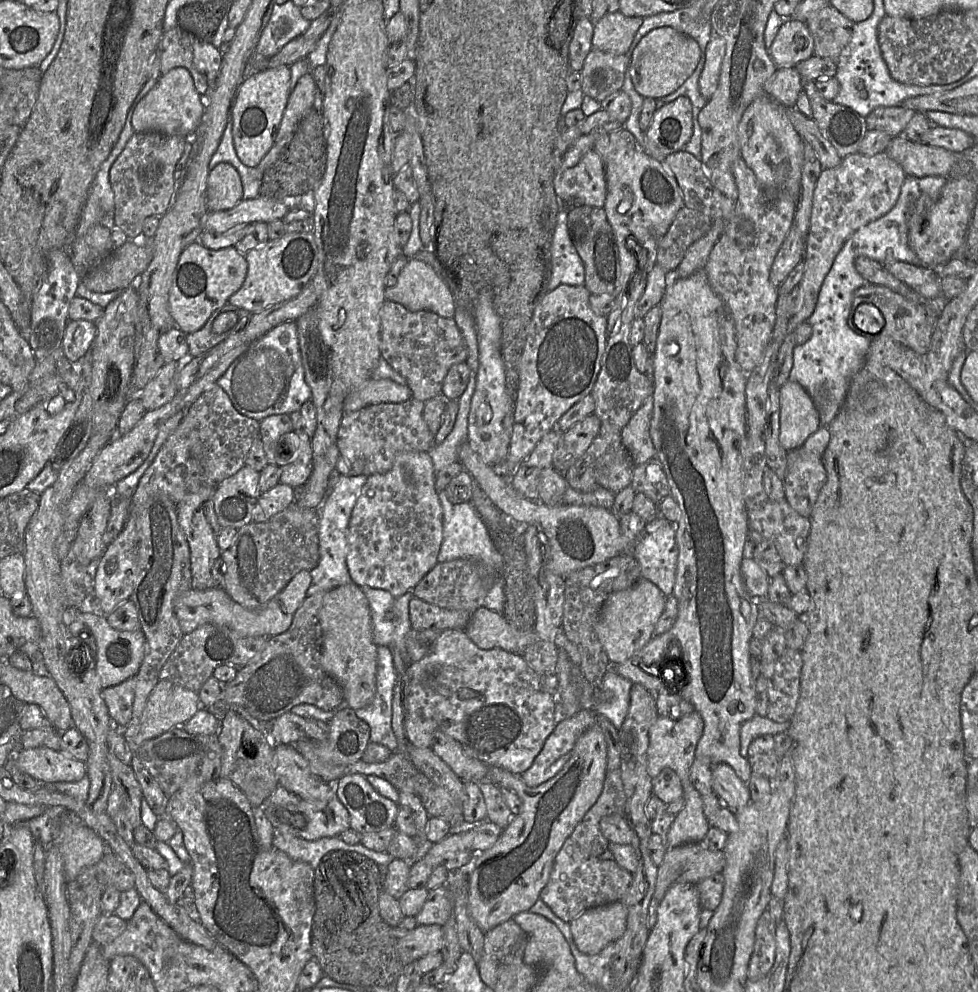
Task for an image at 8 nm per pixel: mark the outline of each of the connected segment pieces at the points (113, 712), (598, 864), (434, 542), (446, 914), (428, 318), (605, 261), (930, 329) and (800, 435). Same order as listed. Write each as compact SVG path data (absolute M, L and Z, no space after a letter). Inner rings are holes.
M136 675L116 686L104 688L101 691L112 723L120 729L126 727L131 720L135 686Z
M567 838L558 852L549 880L540 893L540 899L565 922L570 923L585 911L620 901L629 889L633 874L614 860L601 860L583 852Z
M410 451L398 454L390 471L367 477L366 483L353 508L348 526L348 552L346 556L346 565L352 583L359 587L367 586L375 589L383 589L394 597L412 590L437 563L439 549L442 543L442 529L442 508L435 489L435 471L429 453Z
M445 885L428 891L427 899L415 916L417 925L443 926L452 915L452 898Z
M385 300L380 309L380 357L406 379L412 398L425 402L441 394L449 369L465 363L468 350L453 318L420 310L412 312L393 301Z
M570 206L567 208L567 229L585 268L585 287L593 295L621 296L624 293L619 250L604 208Z
M866 284L856 290L853 295L851 306L851 322L853 326L856 310L863 304L872 304L880 310L885 323L879 336L886 335L904 347L908 347L920 354L927 354L931 346L935 323L926 304L907 299L902 294L886 286Z
M788 381L781 387L779 441L785 450L800 448L821 426L812 398L799 383Z

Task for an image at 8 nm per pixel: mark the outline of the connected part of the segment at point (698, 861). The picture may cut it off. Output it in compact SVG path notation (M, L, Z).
M689 843L668 848L658 866L655 890L649 904L647 925L649 931L657 921L657 909L667 890L677 882L696 885L725 866L723 851L708 850L702 843Z

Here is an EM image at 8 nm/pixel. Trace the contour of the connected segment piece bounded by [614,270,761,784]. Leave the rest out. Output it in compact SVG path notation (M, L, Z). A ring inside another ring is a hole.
M676 270L668 271L666 284L666 292L659 303L661 322L653 354L653 392L651 395L653 409L649 432L655 448L655 458L660 462L665 472L671 496L676 500L680 509L680 516L675 524L679 556L673 591L673 595L678 600L678 617L668 632L655 635L634 656L621 664L614 665L614 667L619 675L633 683L641 684L653 695L658 694L666 687L670 689L667 680L676 678L674 684L679 688L678 694L694 706L694 710L701 715L704 721L703 734L698 742L695 758L708 757L714 765L728 764L741 781L748 784L752 775L752 767L748 758L743 758L740 754L740 728L744 722L756 714L756 680L753 677L749 645L753 637L753 628L761 615L758 607L759 601L749 594L741 574L741 562L745 558L745 544L750 537L749 519L743 493L743 456L741 452L741 444L746 437L747 373L742 370L736 360L737 337L732 316L723 300L712 289L705 270L698 271L687 278L677 278Z

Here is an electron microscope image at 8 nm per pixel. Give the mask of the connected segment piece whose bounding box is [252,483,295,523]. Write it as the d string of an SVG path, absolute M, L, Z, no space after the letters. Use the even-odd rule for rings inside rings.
M278 483L261 494L253 510L252 521L256 523L267 521L294 501L294 489L288 485Z

